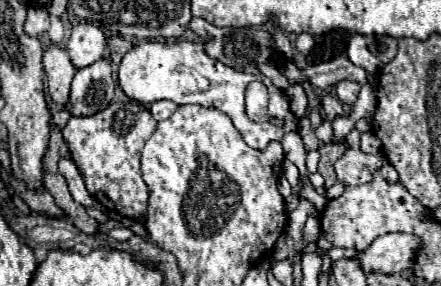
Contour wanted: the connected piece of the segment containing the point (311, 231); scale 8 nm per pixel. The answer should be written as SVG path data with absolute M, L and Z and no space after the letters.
M309 216L303 229L304 243L312 241L317 242L318 237L321 235L321 227L317 218Z

